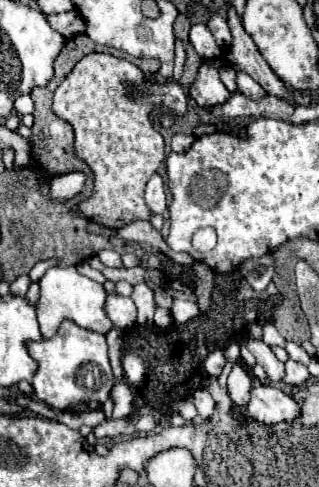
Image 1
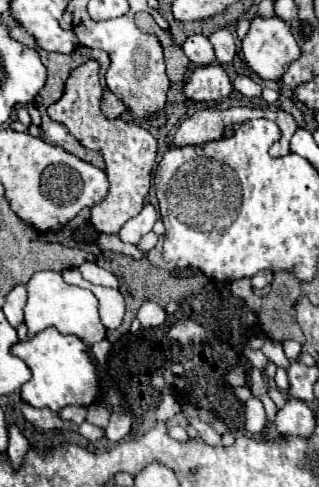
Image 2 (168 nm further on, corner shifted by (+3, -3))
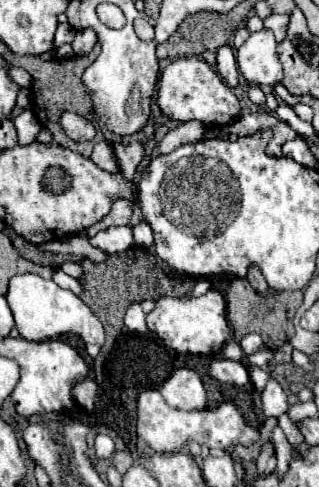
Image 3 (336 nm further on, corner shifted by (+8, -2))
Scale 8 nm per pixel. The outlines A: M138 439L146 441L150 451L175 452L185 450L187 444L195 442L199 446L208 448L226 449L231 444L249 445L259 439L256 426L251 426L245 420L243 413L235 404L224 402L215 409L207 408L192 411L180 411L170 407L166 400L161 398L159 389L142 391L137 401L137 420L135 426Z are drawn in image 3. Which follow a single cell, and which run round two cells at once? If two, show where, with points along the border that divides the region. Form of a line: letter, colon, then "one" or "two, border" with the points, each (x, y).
A: one

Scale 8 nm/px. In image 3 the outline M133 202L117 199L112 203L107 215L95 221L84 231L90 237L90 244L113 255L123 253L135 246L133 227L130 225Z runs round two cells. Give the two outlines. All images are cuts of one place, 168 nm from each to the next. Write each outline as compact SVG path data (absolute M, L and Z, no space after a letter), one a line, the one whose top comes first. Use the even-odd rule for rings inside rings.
M117 199L112 203L110 211L107 215L95 221L88 229L84 231L88 237L95 237L99 231L104 231L108 227L130 225L132 217L133 202L128 199Z
M131 225L108 227L92 237L90 244L109 253L109 255L123 253L135 246L133 227Z

